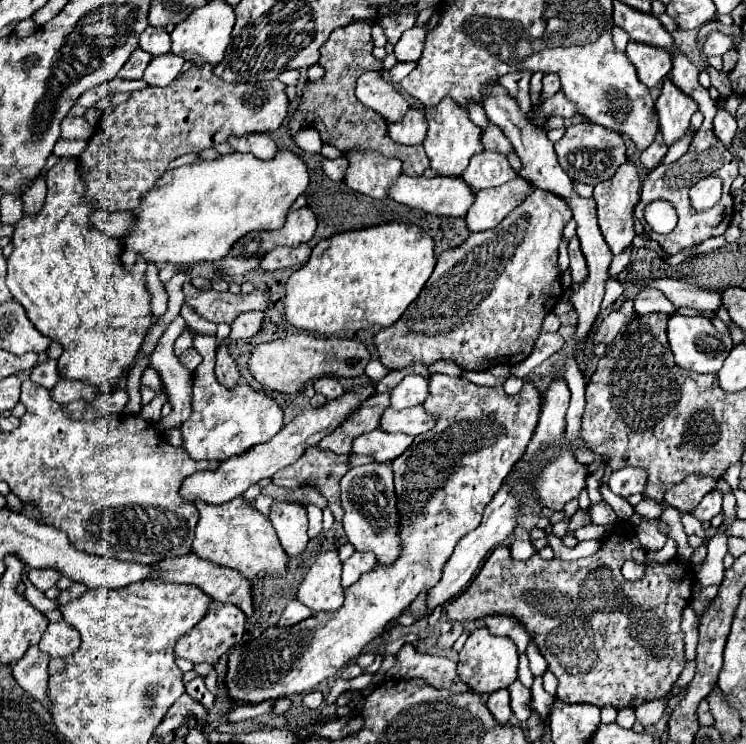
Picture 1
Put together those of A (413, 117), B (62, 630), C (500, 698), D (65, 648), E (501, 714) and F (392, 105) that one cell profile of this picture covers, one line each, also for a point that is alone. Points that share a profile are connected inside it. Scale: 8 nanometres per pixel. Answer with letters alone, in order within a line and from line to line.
A
B D
C E
F

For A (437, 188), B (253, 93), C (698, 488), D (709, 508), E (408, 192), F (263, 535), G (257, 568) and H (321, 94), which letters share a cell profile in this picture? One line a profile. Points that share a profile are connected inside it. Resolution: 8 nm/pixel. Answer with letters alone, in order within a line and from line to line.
A E
B
C
D
F G
H

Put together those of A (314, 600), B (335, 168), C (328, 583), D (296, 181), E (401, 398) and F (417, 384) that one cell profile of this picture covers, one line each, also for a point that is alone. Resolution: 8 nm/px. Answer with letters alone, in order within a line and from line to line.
A C
B
D
E F

